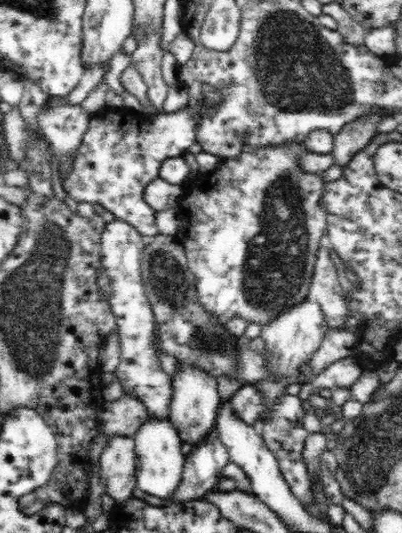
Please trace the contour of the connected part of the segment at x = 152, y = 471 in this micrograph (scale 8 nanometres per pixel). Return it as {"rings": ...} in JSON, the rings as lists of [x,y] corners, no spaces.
{"rings":[[[149,415],[132,437],[137,454],[136,486],[145,494],[162,499],[169,498],[179,487],[186,462],[186,455],[181,450],[183,442],[178,430],[168,416],[155,418]]]}

